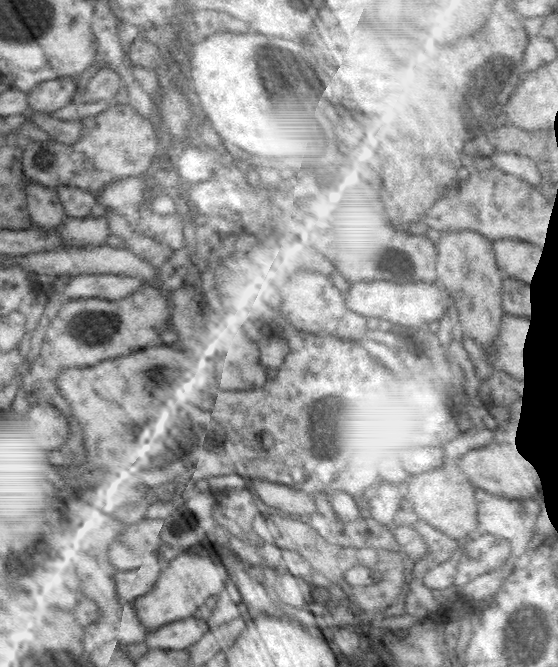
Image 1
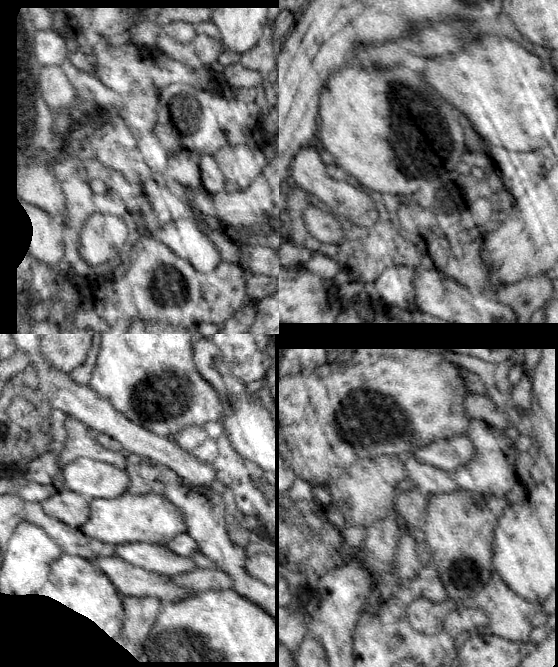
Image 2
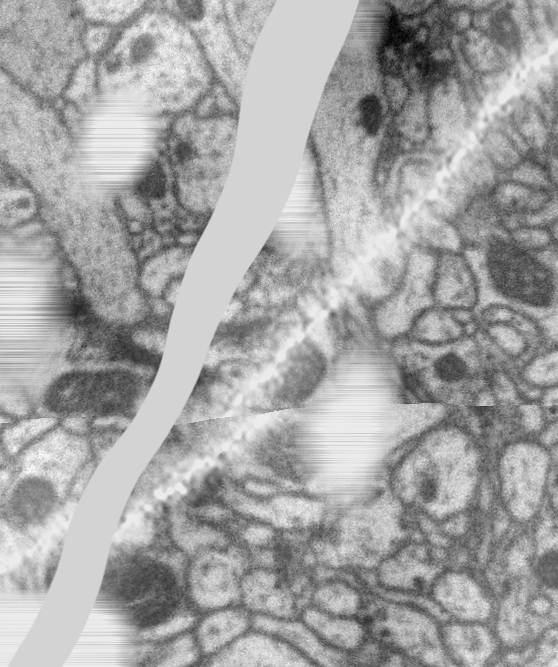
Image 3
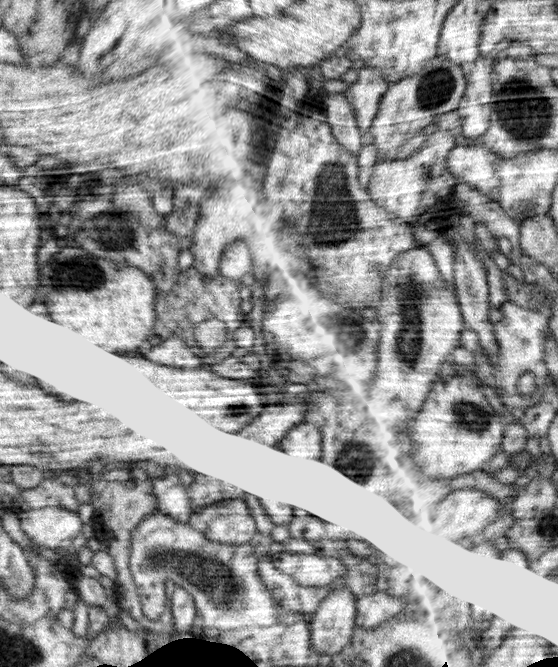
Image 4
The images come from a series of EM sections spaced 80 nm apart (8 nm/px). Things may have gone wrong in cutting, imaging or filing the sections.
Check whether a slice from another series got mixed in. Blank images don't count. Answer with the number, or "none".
none

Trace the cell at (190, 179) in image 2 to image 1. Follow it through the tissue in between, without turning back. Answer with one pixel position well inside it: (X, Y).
(44, 208)

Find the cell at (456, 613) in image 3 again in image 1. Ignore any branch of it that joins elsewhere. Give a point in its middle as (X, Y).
(145, 544)

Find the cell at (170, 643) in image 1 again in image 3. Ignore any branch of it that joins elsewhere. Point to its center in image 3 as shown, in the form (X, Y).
(346, 634)

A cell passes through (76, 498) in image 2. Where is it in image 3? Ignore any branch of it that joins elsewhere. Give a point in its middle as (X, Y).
(472, 646)

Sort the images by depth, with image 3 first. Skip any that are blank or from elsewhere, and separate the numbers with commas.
3, 4, 2, 1

